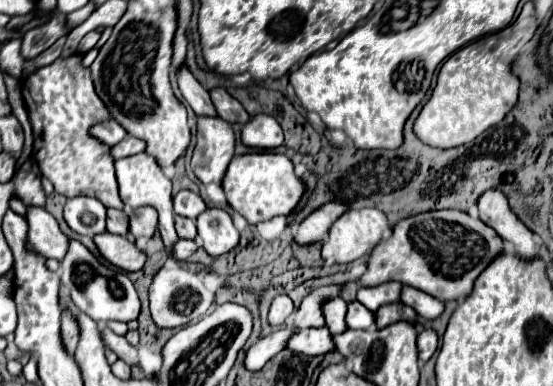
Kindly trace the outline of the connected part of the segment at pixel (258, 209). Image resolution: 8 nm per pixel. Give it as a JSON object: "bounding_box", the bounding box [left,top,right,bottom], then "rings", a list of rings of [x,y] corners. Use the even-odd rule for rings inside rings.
{"bounding_box":[222,152,306,224],"rings":[[[276,152],[234,156],[224,176],[222,188],[228,198],[228,204],[250,224],[272,220],[274,216],[290,216],[298,208],[306,192],[306,184],[294,174],[292,160]]]}

